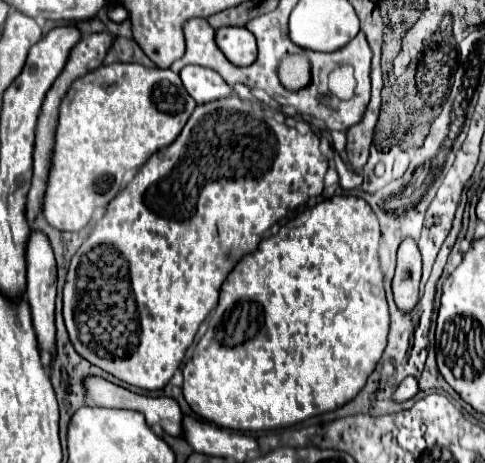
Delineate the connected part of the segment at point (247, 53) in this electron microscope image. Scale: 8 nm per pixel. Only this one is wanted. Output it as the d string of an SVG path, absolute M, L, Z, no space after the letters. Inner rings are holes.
M218 28L216 42L224 56L236 66L250 66L256 60L256 38L246 28Z

